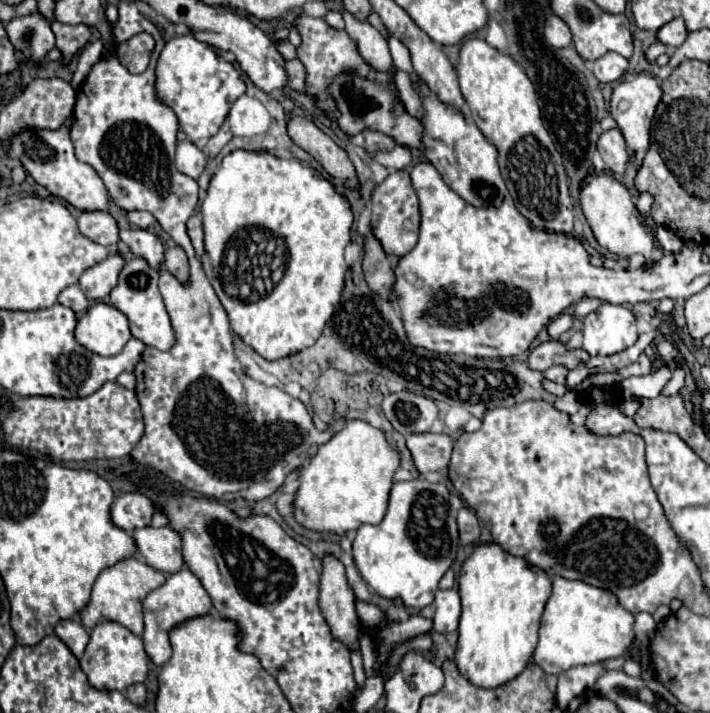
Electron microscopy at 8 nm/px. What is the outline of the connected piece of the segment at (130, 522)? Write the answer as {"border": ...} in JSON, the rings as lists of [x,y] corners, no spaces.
{"border":[[[141,492],[123,494],[111,506],[113,524],[127,532],[149,526],[153,514],[155,514],[155,504]]]}

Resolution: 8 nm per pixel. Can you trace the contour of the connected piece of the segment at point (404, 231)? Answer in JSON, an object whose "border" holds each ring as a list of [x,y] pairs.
{"border":[[[405,170],[387,176],[371,194],[371,230],[373,236],[383,244],[387,256],[405,256],[419,236],[419,202]]]}

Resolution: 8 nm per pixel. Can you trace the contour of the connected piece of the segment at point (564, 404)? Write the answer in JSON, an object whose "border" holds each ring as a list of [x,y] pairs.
{"border":[[[569,391],[564,396],[558,398],[553,405],[559,411],[565,412],[569,415],[575,414],[581,407],[581,400],[576,391]]]}

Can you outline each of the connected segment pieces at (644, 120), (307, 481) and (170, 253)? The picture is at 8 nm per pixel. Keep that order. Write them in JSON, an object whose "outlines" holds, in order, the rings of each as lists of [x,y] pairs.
{"outlines":[[[[639,72],[635,80],[621,82],[611,96],[611,116],[615,118],[617,126],[621,128],[627,146],[631,148],[633,154],[643,154],[649,148],[649,130],[651,130],[651,120],[655,116],[655,108],[663,96],[661,90],[661,80],[653,76],[651,72]]],[[[347,420],[333,438],[319,446],[317,454],[311,458],[309,468],[299,470],[299,490],[295,496],[295,518],[303,526],[317,532],[335,532],[345,534],[357,530],[361,524],[379,524],[387,512],[389,492],[395,482],[395,470],[399,468],[401,454],[389,442],[387,434],[365,420]]],[[[173,246],[165,252],[165,270],[171,272],[183,286],[187,286],[189,280],[189,262],[185,252],[179,246]]]]}

